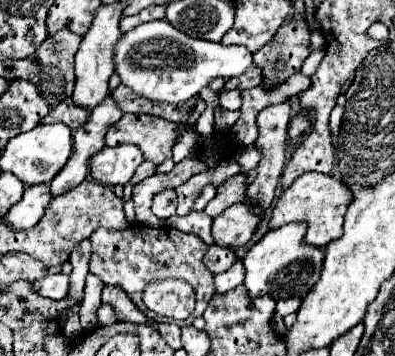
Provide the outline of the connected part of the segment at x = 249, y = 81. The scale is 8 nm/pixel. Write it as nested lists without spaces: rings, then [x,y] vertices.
[[[252,65],[250,69],[246,69],[240,77],[234,77],[234,79],[228,79],[226,81],[226,87],[224,89],[250,89],[250,87],[256,87],[262,83],[262,73],[256,65]]]

